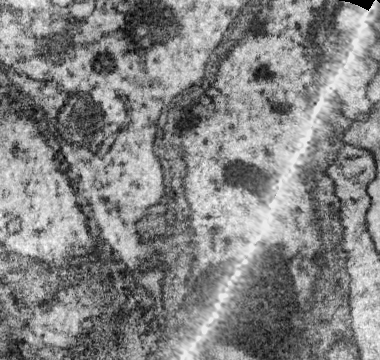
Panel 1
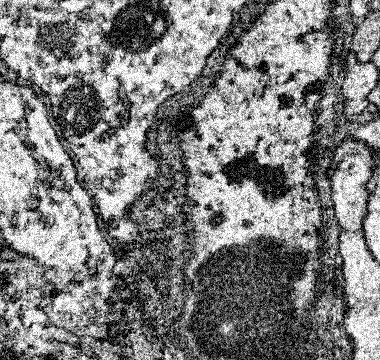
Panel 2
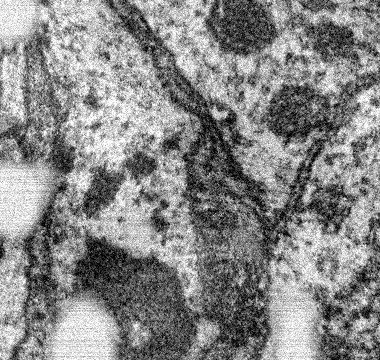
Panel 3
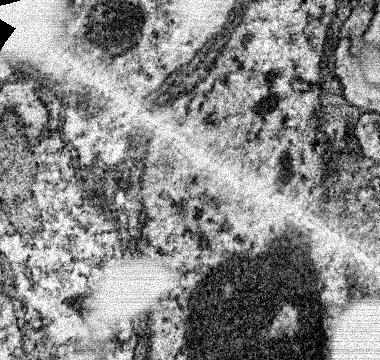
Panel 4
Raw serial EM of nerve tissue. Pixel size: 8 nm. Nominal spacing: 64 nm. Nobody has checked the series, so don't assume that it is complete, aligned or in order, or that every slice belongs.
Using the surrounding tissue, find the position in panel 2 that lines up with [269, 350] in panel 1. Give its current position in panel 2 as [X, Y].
[256, 354]

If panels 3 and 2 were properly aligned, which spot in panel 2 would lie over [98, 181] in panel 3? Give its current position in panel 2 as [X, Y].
[276, 178]

